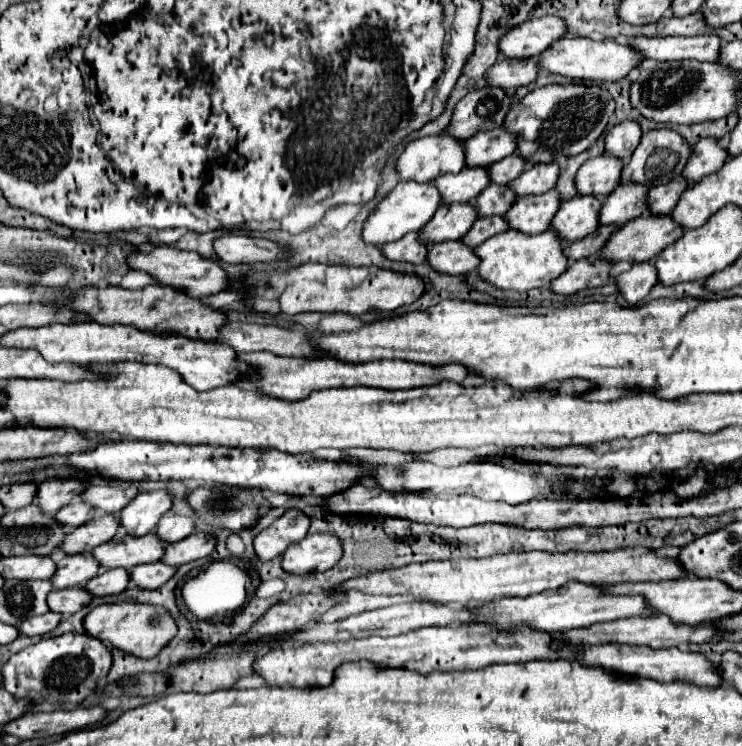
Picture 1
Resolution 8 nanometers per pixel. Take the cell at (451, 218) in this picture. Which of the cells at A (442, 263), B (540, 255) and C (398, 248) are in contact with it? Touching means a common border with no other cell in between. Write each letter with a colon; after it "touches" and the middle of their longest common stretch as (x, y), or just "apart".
A: touches (445, 241)
B: apart
C: touches (421, 241)

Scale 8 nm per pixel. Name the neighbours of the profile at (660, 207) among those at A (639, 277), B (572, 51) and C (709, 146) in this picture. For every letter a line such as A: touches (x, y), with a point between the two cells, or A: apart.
A: apart
B: apart
C: touches (685, 179)

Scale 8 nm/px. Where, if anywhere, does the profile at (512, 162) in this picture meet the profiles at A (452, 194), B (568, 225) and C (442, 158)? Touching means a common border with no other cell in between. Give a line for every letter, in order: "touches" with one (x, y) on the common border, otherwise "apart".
A: touches (489, 175)
B: apart
C: apart

